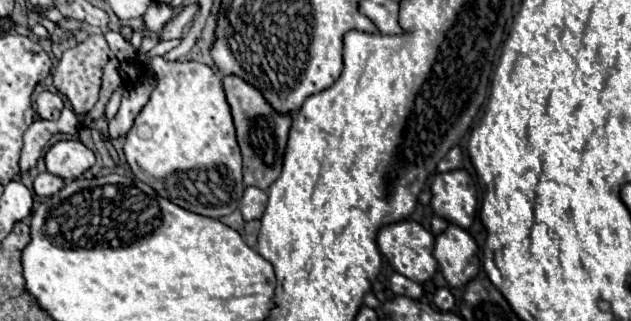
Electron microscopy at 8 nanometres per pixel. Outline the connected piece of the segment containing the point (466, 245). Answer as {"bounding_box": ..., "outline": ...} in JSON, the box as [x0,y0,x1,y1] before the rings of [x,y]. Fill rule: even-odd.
{"bounding_box":[434,223,480,287],"outline":[[[450,223],[440,235],[436,235],[434,255],[449,287],[464,287],[466,281],[476,277],[480,263],[476,251],[478,247],[474,239],[462,227]]]}

